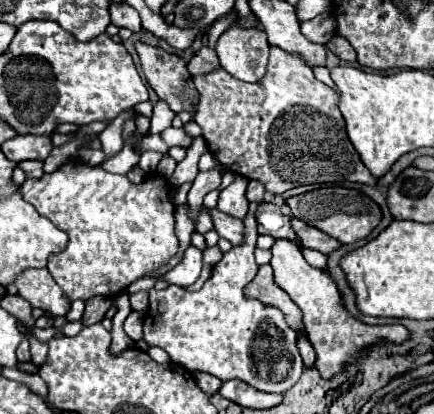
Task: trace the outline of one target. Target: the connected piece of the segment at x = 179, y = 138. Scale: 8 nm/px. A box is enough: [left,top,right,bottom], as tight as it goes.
[161,127,193,149]

